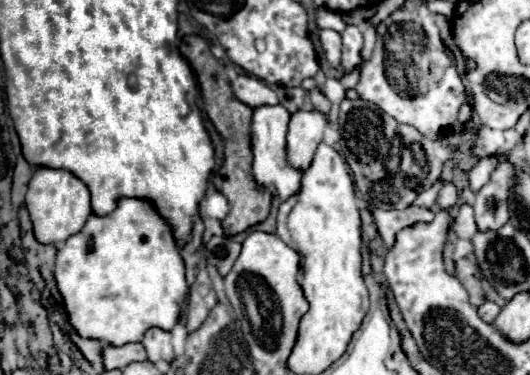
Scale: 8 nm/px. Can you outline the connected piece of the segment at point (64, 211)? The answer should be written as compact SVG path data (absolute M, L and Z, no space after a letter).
M34 168L34 176L26 192L26 208L30 212L34 236L40 244L66 242L66 238L82 230L86 218L92 214L90 192L86 184L80 182L74 174L54 168Z

